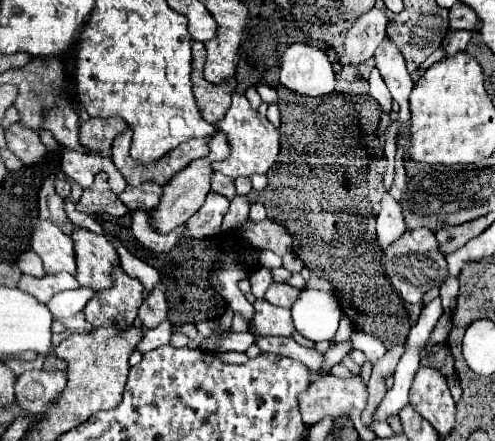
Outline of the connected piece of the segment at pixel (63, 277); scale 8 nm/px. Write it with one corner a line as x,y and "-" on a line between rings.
61,272
56,275
44,275
42,279
30,277
30,275
22,275
18,289
32,293
36,299
40,299
42,303
48,303
56,293
66,290
73,290
78,285
78,281
69,273

